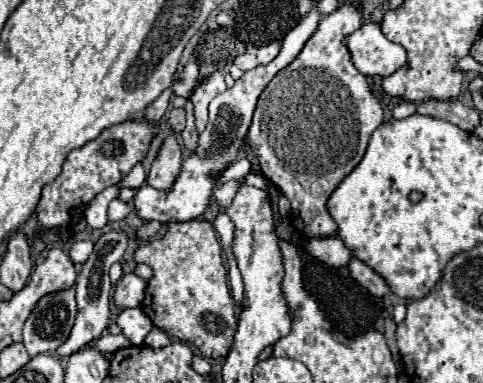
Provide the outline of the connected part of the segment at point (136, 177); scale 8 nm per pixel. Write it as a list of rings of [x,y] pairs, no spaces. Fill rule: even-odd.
[[[137,164],[123,180],[117,182],[117,186],[119,188],[133,188],[133,190],[137,190],[137,188],[143,186],[143,182],[145,182],[145,170],[143,170],[141,164]]]

